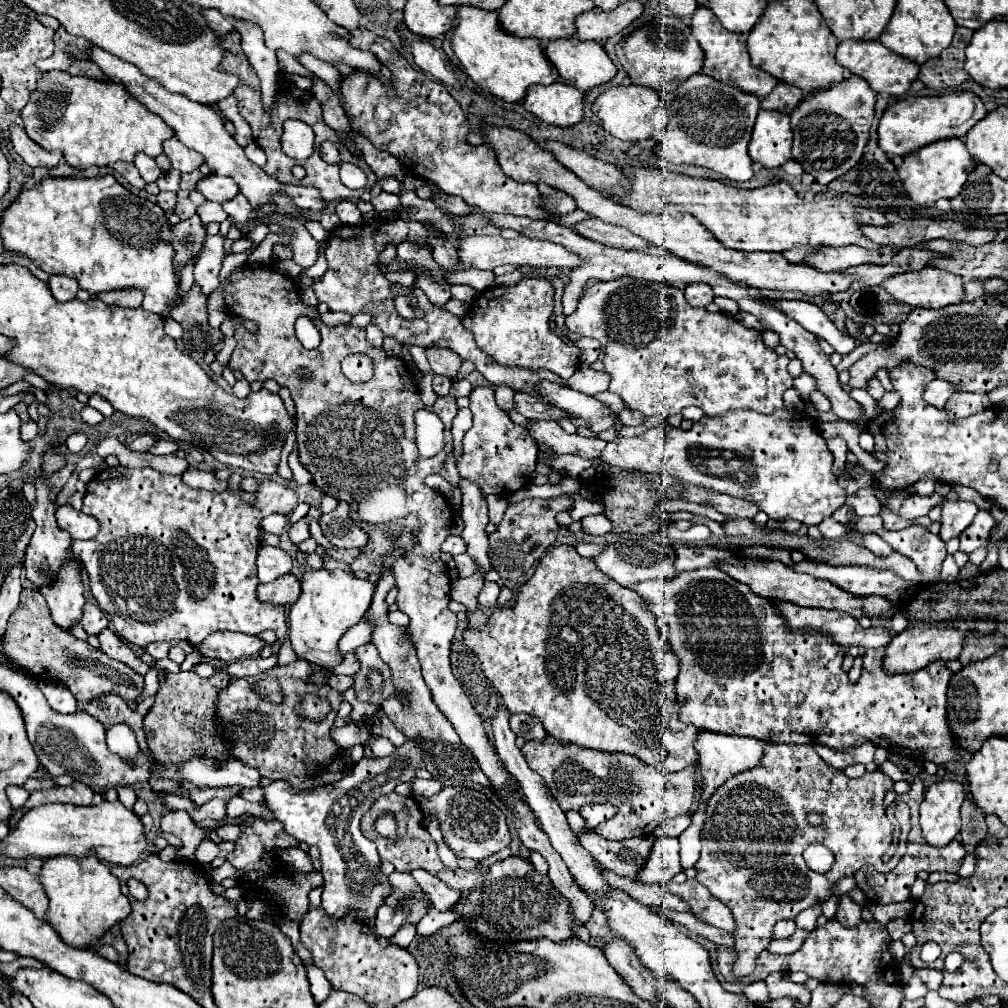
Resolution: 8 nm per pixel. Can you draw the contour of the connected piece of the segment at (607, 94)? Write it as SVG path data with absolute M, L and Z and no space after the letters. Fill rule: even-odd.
M614 85L606 89L592 105L592 113L602 121L602 127L612 133L614 137L622 141L640 141L652 137L654 125L652 125L652 115L654 111L662 107L662 99L658 93L650 87L640 87L640 85Z

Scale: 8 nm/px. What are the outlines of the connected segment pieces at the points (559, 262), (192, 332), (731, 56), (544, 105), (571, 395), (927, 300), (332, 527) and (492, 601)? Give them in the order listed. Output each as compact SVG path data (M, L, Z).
M500 235L496 237L462 237L460 239L460 247L458 247L458 255L460 261L464 265L472 265L478 269L488 269L492 271L498 265L510 263L510 265L528 265L528 267L560 267L560 269L574 269L574 267L582 267L584 259L572 251L568 251L566 247L560 247L558 243L548 243L544 239L528 239L526 235L518 235L514 239L504 239Z
M194 283L182 301L184 303L174 307L170 313L170 317L184 327L184 337L178 341L178 345L186 353L206 351L212 343L212 327L208 325L208 297L202 293L200 285Z
M698 7L692 15L692 35L696 37L696 41L700 43L706 59L704 59L704 67L702 67L702 73L722 81L722 83L728 83L732 87L738 87L746 93L752 93L756 97L766 97L766 93L770 93L778 79L768 75L766 71L754 67L750 63L750 57L748 57L748 49L746 49L746 33L730 33L730 31L724 31L724 27L720 25L720 21L716 19L716 15L712 15L712 11L708 11L708 7Z
M556 81L552 85L532 85L526 93L524 107L546 123L570 127L576 125L584 115L582 99L584 95L576 87Z
M540 383L540 395L554 407L564 409L582 419L594 433L616 427L616 413L612 411L612 407L600 403L592 395L556 383Z
M930 265L920 271L890 275L880 285L896 301L926 309L940 309L950 303L960 303L964 295L960 277Z
M340 501L338 507L332 513L326 513L320 517L320 527L326 539L336 547L358 547L362 549L368 543L368 533L362 531L350 517L348 503Z
M492 581L484 583L484 589L482 589L482 593L480 593L480 605L482 605L482 607L496 607L498 595L500 595L498 583L492 583Z

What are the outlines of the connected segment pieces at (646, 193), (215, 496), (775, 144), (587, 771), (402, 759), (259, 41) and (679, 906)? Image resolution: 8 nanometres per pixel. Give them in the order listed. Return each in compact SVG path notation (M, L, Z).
M622 167L622 175L630 181L628 191L624 195L616 197L618 203L628 205L638 211L654 213L662 211L674 217L680 217L682 213L694 215L716 239L720 239L726 247L730 249L740 249L740 251L786 251L798 245L860 245L864 247L864 233L860 231L860 223L870 223L870 225L886 225L886 219L882 213L856 207L848 201L804 201L788 183L774 183L766 185L760 189L738 189L724 185L714 179L700 179L700 177L688 177L672 171L662 171L662 169L652 169L652 167Z
M108 467L104 471L100 471L86 489L86 497L84 497L84 507L82 511L96 517L100 521L100 535L96 535L90 541L74 541L72 543L72 551L74 555L80 559L80 563L84 565L88 579L90 579L90 589L94 599L98 601L100 609L108 615L112 627L116 629L116 633L126 639L128 643L146 647L148 643L158 643L158 641L188 641L190 645L198 647L200 643L204 643L204 639L216 631L240 631L246 635L258 635L260 631L266 629L274 629L278 633L278 639L282 639L288 631L286 627L286 617L284 617L284 607L278 605L268 605L268 603L260 603L256 599L256 587L258 587L258 577L256 577L256 557L262 549L262 525L260 521L272 513L292 513L292 509L298 505L298 495L294 489L290 489L288 485L280 483L280 481L272 481L272 479L264 479L258 485L258 491L254 491L254 499L256 503L244 503L240 499L242 487L240 487L242 475L240 473L232 473L232 477L228 479L228 487L226 491L218 493L218 491L198 491L198 489L190 489L186 487L180 477L176 475L162 475L152 467L142 467L142 469L128 469L128 467Z
M760 111L756 117L756 125L752 131L752 139L748 145L748 153L752 161L762 167L780 167L790 161L792 149L792 129L790 117L782 111Z
M546 737L542 741L526 741L522 755L532 771L536 771L548 785L552 797L560 809L580 811L584 803L612 803L616 805L616 817L600 823L594 831L604 839L628 839L654 833L664 821L686 815L692 809L696 793L696 767L686 767L676 773L662 773L656 767L648 767L642 759L628 753L604 753L584 749L572 743Z
M406 739L402 747L396 747L396 751L388 757L372 757L362 759L342 781L322 785L308 791L296 791L288 781L274 781L264 787L264 799L268 803L268 809L274 813L274 817L284 825L284 831L304 841L306 845L316 845L320 849L320 861L322 861L322 875L324 875L324 893L322 893L322 907L332 917L342 917L346 909L356 909L360 919L372 919L376 915L376 907L384 903L384 897L390 893L390 885L386 881L386 875L380 873L380 857L376 853L376 845L366 839L360 831L360 819L364 813L372 807L376 797L388 795L394 791L394 787L402 781L412 781L416 777L416 771L424 767L422 763L424 753L420 751L420 739Z
M232 19L232 23L234 29L242 35L242 49L262 81L262 103L264 109L270 113L274 109L274 97L280 73L276 53L264 45L264 33L260 31L260 27L256 27L254 23L240 23L240 19Z
M604 871L602 873L604 879L608 879L608 883L612 887L618 887L622 891L626 891L628 895L632 895L636 901L644 903L644 905L658 905L658 907L668 907L668 909L676 909L676 911L690 911L688 905L678 897L668 893L662 885L648 885L648 883L638 883L638 881L630 881L628 877L620 877L616 873Z

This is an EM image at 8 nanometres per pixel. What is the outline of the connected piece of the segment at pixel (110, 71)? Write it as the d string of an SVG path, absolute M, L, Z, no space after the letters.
M94 47L90 51L90 59L108 75L112 77L114 81L120 81L124 83L124 87L128 89L130 95L134 95L148 111L160 115L166 125L170 129L176 131L176 137L192 147L194 151L198 151L200 155L204 155L204 161L208 163L210 171L216 173L216 175L230 175L238 187L240 187L240 193L252 203L252 207L258 207L258 205L266 205L268 203L268 195L272 193L274 195L274 203L278 205L278 213L298 213L298 207L286 197L286 195L280 195L280 183L266 175L262 171L262 167L258 167L256 163L252 163L246 153L244 153L244 147L240 147L234 137L224 129L224 117L218 115L218 111L212 107L212 105L200 105L200 103L192 103L190 99L184 99L184 95L176 95L176 93L170 93L168 89L160 87L160 83L156 83L154 79L148 79L136 65L128 63L128 61L122 61L114 55L108 55L104 49L100 47Z

